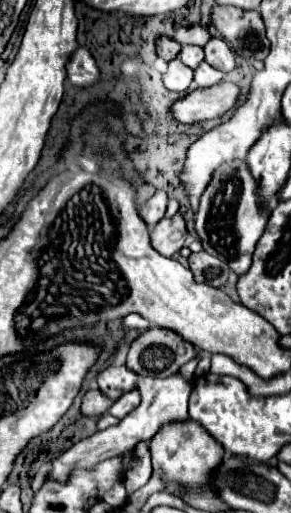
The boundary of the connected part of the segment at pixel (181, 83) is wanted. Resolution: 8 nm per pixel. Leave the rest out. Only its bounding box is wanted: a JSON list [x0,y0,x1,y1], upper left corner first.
[164,59,194,93]

